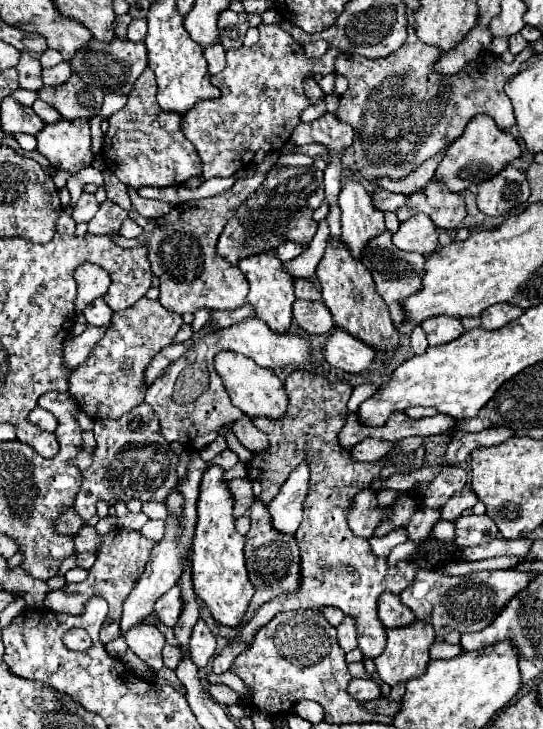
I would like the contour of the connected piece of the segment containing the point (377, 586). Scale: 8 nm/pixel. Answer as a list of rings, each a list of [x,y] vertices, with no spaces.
[[[294,370],[286,382],[284,382],[286,394],[288,394],[288,410],[282,418],[278,420],[270,420],[270,418],[252,418],[252,422],[256,424],[256,428],[260,428],[262,432],[268,432],[270,438],[270,448],[266,450],[266,454],[256,454],[254,460],[248,464],[248,480],[254,484],[254,494],[258,500],[262,502],[270,502],[276,492],[278,492],[278,484],[284,482],[284,478],[272,478],[272,476],[288,476],[298,462],[308,460],[310,464],[310,490],[308,496],[304,500],[304,518],[302,524],[296,532],[296,540],[300,546],[300,556],[302,556],[302,586],[298,590],[298,594],[282,594],[278,598],[274,598],[272,602],[264,604],[256,616],[242,628],[242,632],[236,636],[236,640],[244,640],[244,642],[252,642],[254,634],[268,624],[278,612],[284,610],[298,610],[298,608],[318,608],[318,606],[338,606],[344,614],[350,614],[356,618],[356,630],[358,630],[358,644],[364,646],[364,660],[374,660],[376,656],[380,656],[382,648],[386,646],[386,628],[384,624],[378,620],[378,596],[382,596],[384,592],[392,592],[392,594],[400,594],[402,590],[408,588],[408,584],[414,580],[416,570],[418,568],[436,568],[452,558],[456,558],[458,548],[456,546],[448,546],[440,540],[426,540],[418,546],[416,554],[410,560],[398,562],[394,568],[386,564],[386,558],[376,558],[370,552],[368,540],[358,538],[352,534],[352,530],[346,524],[344,518],[344,510],[350,506],[350,498],[368,488],[370,480],[376,478],[384,466],[384,462],[352,462],[348,458],[348,450],[342,450],[338,444],[338,434],[342,430],[342,424],[348,416],[348,408],[346,402],[352,394],[352,386],[346,382],[328,382],[324,376],[318,374],[310,374],[310,372],[302,372],[302,370]]]

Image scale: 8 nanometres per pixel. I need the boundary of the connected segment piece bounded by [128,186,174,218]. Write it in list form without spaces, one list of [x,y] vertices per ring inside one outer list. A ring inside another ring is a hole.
[[[128,186],[128,194],[130,194],[130,200],[132,200],[132,208],[136,208],[142,216],[146,218],[160,218],[162,214],[168,214],[174,206],[168,204],[168,202],[162,202],[162,200],[148,200],[148,198],[142,198],[138,194],[138,190],[134,190],[132,186]]]

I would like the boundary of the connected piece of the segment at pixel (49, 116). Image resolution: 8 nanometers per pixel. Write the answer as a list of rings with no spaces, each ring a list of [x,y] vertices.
[[[36,100],[36,102],[34,102],[34,112],[42,118],[44,124],[52,124],[52,122],[60,120],[60,114],[58,114],[50,104],[46,104],[46,102],[42,102],[42,100]]]

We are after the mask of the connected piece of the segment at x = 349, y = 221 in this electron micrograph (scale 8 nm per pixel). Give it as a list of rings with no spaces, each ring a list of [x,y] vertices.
[[[350,172],[342,184],[338,206],[342,210],[342,242],[350,248],[354,258],[360,258],[362,248],[384,226],[384,212],[376,210],[370,192],[358,180],[356,172]]]

